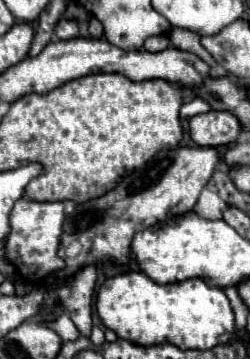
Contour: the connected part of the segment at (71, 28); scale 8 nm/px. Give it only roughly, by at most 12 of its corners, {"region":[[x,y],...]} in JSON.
{"region":[[60,19],[54,33],[58,39],[78,37],[74,21]]}

